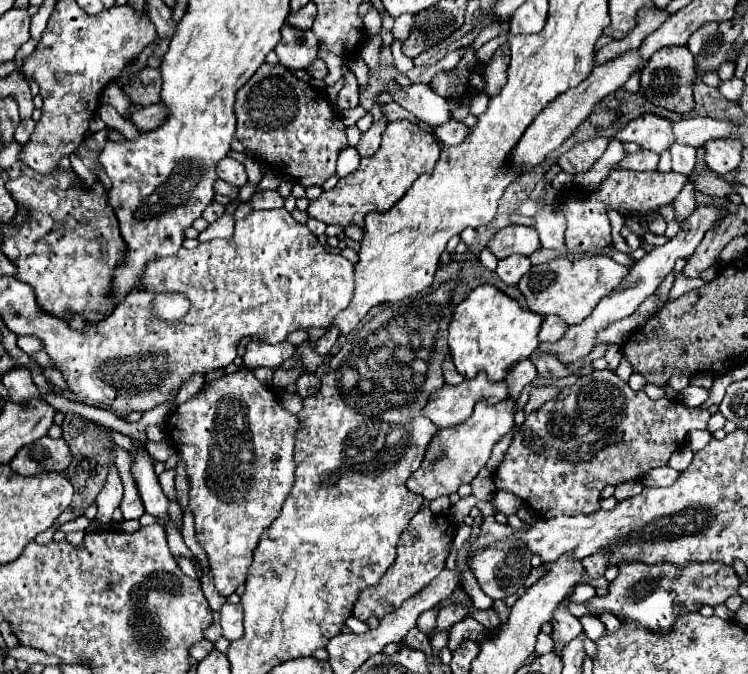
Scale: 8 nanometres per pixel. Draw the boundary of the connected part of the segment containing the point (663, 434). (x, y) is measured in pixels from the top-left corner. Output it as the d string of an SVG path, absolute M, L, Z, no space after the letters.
M595 370L593 374L581 376L573 386L563 388L555 398L551 398L551 400L545 402L539 410L531 412L531 414L525 418L521 430L513 436L509 450L507 450L503 462L499 464L497 472L495 472L495 484L497 484L497 488L501 488L501 490L507 490L507 492L517 494L517 496L523 500L523 504L525 504L531 512L537 514L537 518L555 518L555 516L559 516L559 514L565 514L565 516L591 514L591 512L599 510L601 490L603 490L605 486L609 486L609 484L611 484L611 486L617 486L617 484L623 484L623 482L629 482L629 480L635 480L635 478L639 480L639 478L643 478L651 468L667 466L669 456L685 446L685 438L687 438L687 434L689 434L691 430L705 430L705 428L707 428L709 416L711 416L709 410L705 410L705 408L689 408L689 406L685 406L685 404L681 404L681 402L677 402L677 400L667 400L667 398L651 400L651 398L647 398L647 394L645 394L643 390L639 390L639 392L631 390L629 384L623 382L623 380L619 380L615 372L611 372L611 370Z

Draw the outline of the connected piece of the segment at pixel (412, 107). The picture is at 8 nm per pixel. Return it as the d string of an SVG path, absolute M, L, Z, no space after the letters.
M395 80L383 82L383 92L391 94L391 98L409 110L413 116L417 116L421 122L429 126L439 126L449 120L449 108L447 100L439 94L435 94L429 84L409 84L401 86Z

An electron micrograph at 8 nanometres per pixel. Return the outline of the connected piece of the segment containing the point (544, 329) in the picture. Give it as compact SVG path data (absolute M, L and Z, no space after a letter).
M545 316L543 318L543 324L541 324L541 330L539 330L539 342L557 342L563 338L567 330L567 324L557 318L557 316Z

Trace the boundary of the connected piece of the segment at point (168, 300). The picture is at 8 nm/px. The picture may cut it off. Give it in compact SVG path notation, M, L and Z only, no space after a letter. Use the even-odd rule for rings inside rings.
M155 294L153 304L151 304L151 312L155 318L163 320L163 322L179 322L181 318L185 318L187 310L191 308L191 302L187 300L185 294Z

